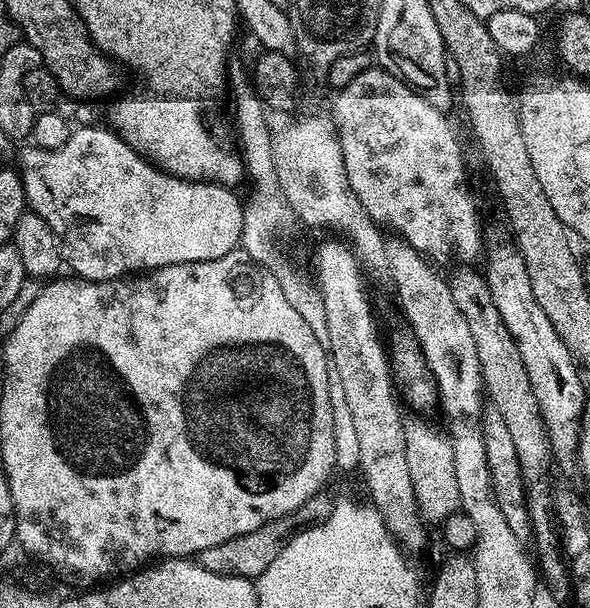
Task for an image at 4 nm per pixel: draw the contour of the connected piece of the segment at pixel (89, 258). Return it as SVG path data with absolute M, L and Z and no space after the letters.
M99 125L80 126L73 129L70 140L62 144L57 150L37 150L28 148L24 159L18 163L20 179L24 185L24 200L27 209L33 214L42 216L46 224L50 224L60 241L60 252L63 263L73 269L77 277L91 282L107 282L115 278L125 277L137 272L157 270L160 266L173 266L183 262L201 262L202 260L218 260L218 256L226 256L231 250L240 245L240 233L243 226L243 205L241 199L235 198L229 187L207 182L190 182L182 178L174 178L163 170L149 164L141 155L137 154L119 134L111 129L99 130Z

